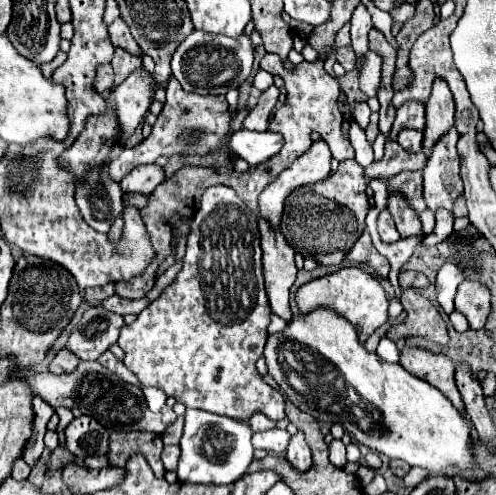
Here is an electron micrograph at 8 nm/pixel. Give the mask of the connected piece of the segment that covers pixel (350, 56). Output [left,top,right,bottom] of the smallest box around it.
[337,47,357,71]

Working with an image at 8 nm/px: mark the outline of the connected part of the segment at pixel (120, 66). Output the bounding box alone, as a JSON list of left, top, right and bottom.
[111,49,141,85]

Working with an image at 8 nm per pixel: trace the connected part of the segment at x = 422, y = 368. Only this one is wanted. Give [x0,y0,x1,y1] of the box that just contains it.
[399,345,465,415]

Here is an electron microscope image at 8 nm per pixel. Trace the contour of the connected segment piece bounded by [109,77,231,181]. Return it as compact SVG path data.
M171 77L167 85L167 101L165 107L153 125L153 131L147 139L143 139L137 147L127 149L123 147L121 153L109 163L109 173L115 181L121 181L131 169L145 163L155 163L161 155L205 155L209 151L215 151L221 147L221 139L229 131L229 103L225 101L225 95L195 95L185 93L181 85Z

